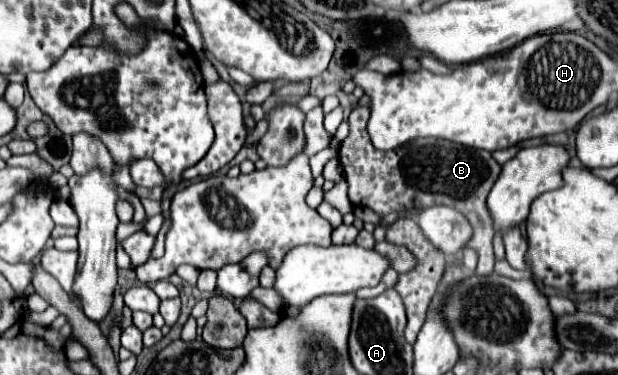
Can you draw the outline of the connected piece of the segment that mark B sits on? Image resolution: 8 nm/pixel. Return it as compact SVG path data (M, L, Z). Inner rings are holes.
M355 106L349 114L349 136L339 146L339 162L343 166L343 176L349 184L349 200L355 206L367 206L379 214L391 214L399 210L407 210L413 206L427 208L433 204L445 204L461 214L473 226L473 238L467 244L479 252L477 274L485 276L493 272L495 254L493 254L493 226L487 210L487 194L499 178L501 166L491 158L487 150L475 150L467 146L459 146L455 142L447 142L441 138L417 138L415 142L407 142L407 146L381 152L369 140L367 118L371 114L369 106Z

